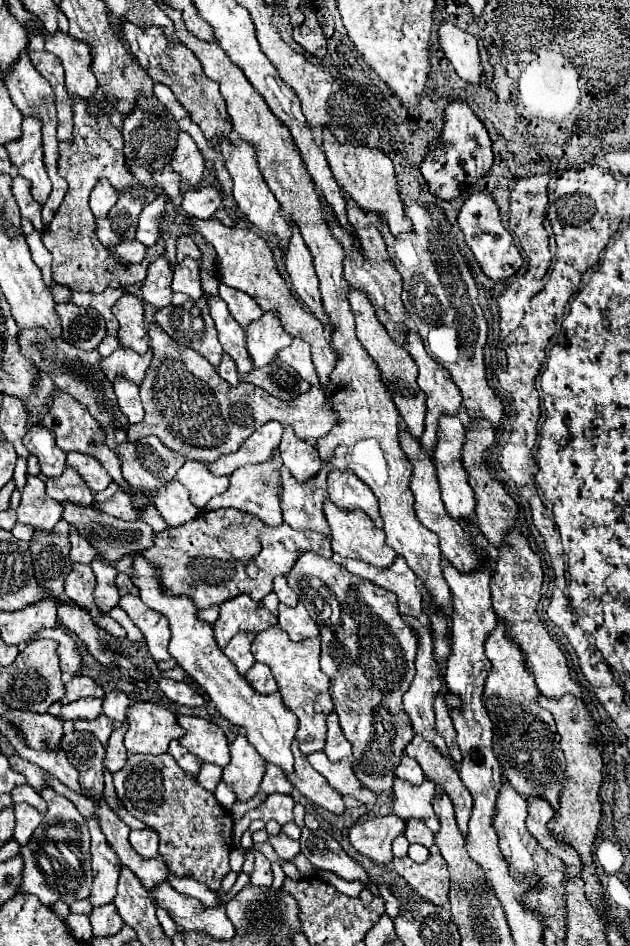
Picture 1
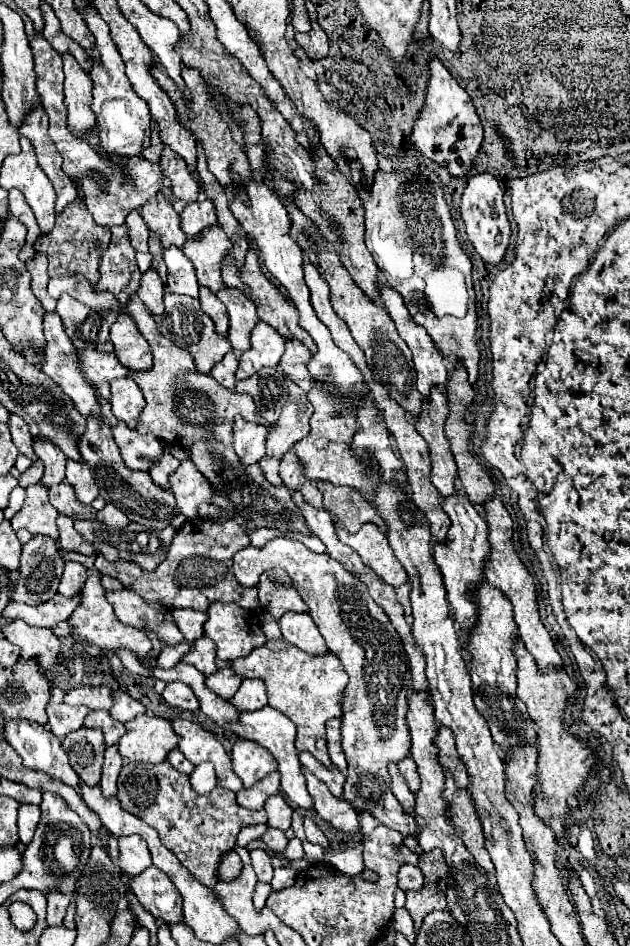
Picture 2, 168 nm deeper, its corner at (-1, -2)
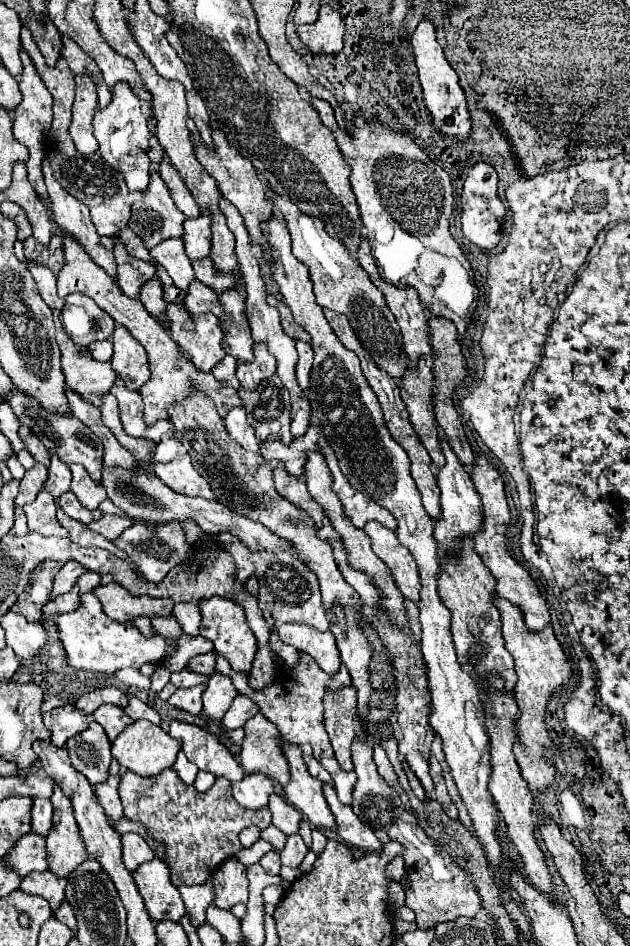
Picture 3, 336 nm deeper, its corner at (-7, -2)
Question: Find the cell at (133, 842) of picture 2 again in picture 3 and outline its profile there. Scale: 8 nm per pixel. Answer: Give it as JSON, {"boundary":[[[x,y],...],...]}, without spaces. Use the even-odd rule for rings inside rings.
{"boundary":[[[127,833],[121,837],[123,843],[123,863],[129,871],[135,871],[145,861],[155,859],[155,851],[147,845],[147,841],[137,833]]]}

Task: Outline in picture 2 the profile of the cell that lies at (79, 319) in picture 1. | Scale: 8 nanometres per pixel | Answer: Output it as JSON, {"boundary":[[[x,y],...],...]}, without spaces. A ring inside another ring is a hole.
{"boundary":[[[61,295],[57,313],[75,349],[95,349],[109,339],[109,323],[103,313],[89,309],[71,295]]]}

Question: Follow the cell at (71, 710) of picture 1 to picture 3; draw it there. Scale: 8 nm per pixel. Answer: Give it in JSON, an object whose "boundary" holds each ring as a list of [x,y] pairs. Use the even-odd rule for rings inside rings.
{"boundary":[[[63,705],[45,713],[43,721],[45,721],[45,727],[51,731],[51,743],[55,743],[57,747],[63,747],[69,737],[89,727],[87,715],[79,711],[75,705]]]}

